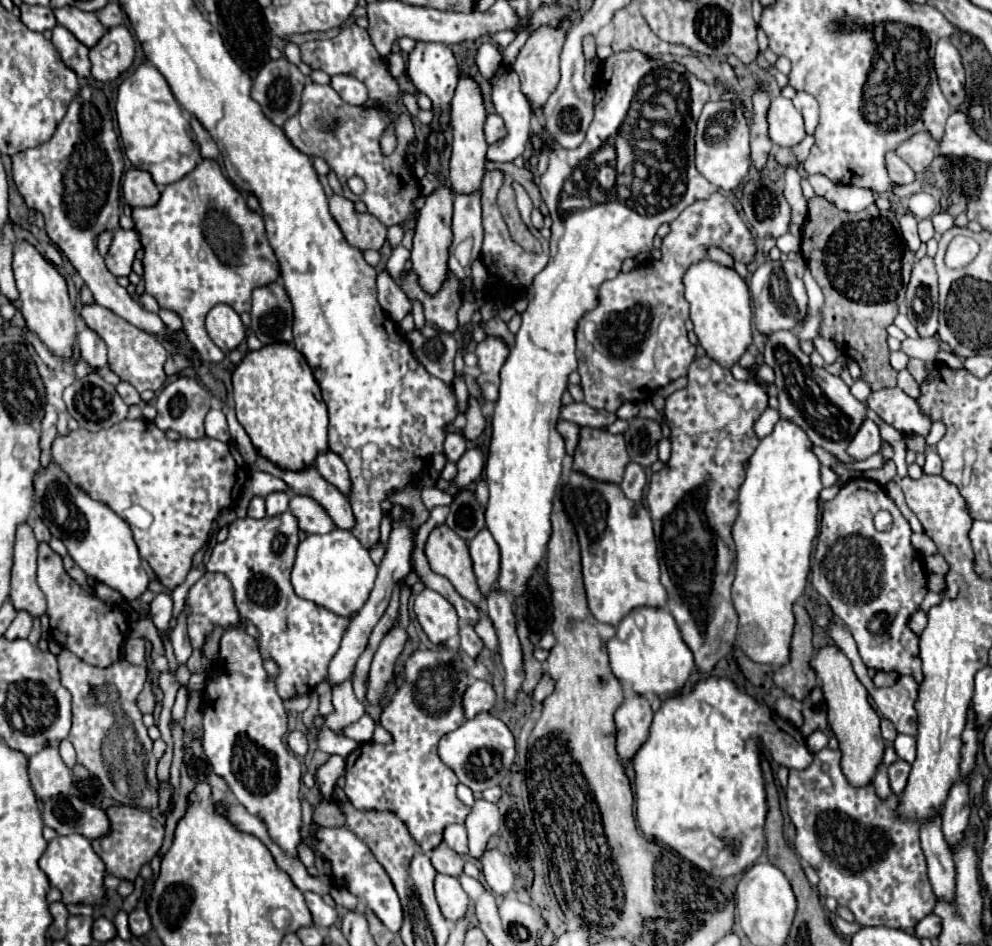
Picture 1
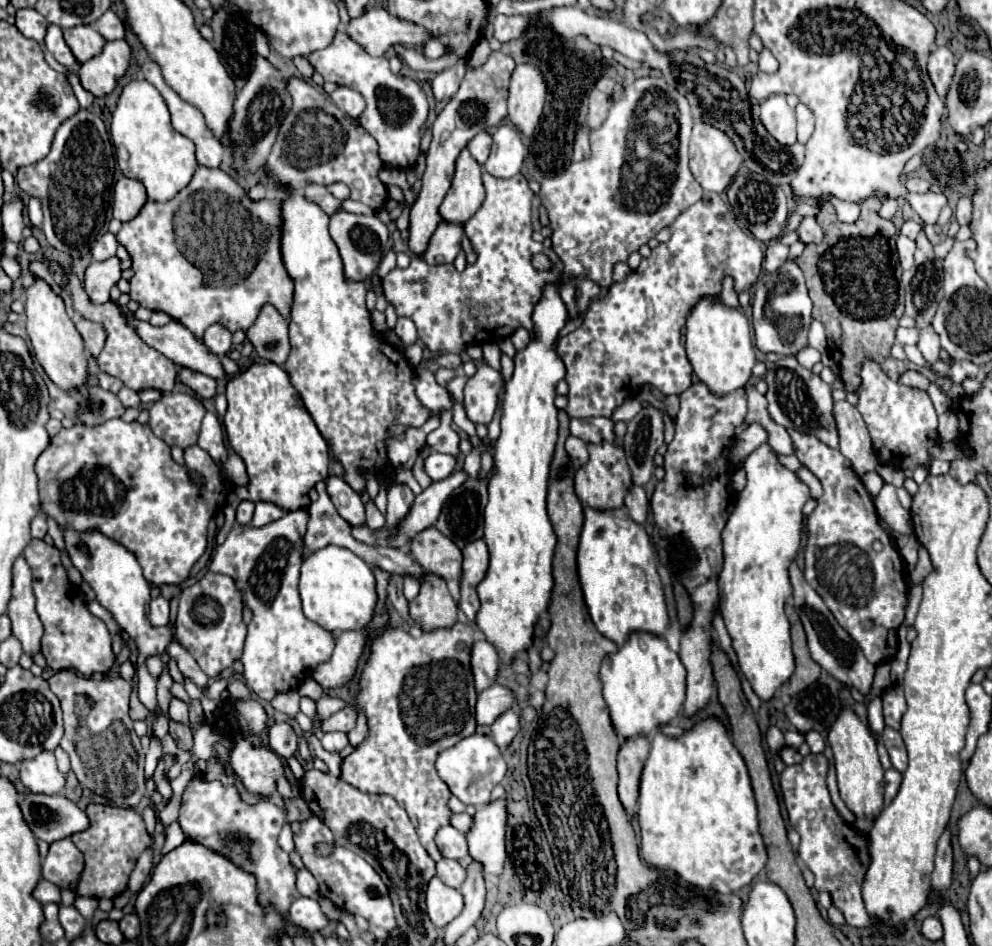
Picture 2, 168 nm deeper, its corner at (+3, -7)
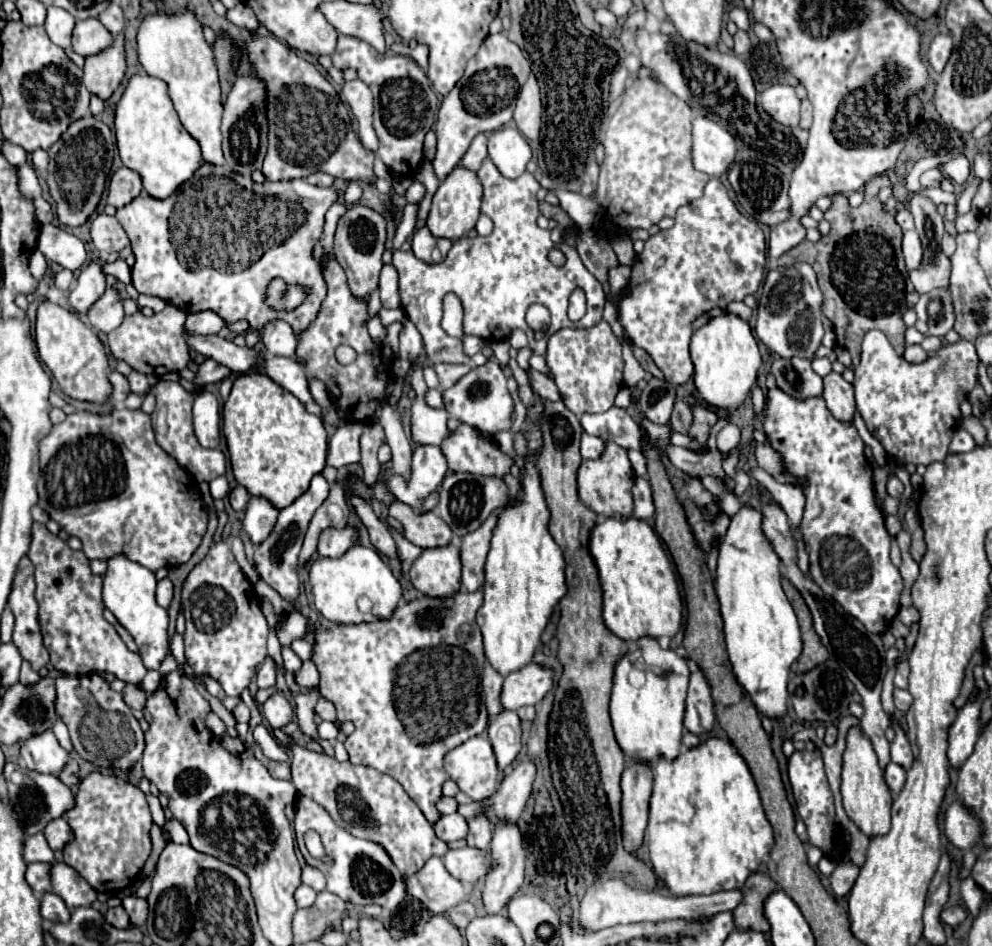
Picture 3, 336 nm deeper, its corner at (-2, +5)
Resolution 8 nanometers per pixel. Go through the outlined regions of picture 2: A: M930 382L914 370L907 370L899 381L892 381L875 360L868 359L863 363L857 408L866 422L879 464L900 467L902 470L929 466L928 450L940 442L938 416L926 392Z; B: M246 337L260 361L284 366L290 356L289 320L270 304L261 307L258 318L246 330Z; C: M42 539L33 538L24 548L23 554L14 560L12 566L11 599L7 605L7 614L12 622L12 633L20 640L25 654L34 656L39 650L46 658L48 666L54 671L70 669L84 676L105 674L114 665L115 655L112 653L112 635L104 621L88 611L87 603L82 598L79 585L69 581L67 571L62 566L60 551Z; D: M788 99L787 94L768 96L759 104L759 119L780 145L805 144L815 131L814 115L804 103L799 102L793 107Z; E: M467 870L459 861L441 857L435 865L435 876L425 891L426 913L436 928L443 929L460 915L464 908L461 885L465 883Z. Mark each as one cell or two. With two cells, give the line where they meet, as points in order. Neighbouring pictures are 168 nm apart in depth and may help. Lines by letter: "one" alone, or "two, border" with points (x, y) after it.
A: two, border (898, 381), (908, 386), (925, 390)
B: one
C: two, border (23, 554), (31, 573), (35, 611), (43, 625), (41, 649)
D: two, border (794, 107), (796, 124), (797, 141)
E: two, border (435, 876), (449, 886), (459, 890)

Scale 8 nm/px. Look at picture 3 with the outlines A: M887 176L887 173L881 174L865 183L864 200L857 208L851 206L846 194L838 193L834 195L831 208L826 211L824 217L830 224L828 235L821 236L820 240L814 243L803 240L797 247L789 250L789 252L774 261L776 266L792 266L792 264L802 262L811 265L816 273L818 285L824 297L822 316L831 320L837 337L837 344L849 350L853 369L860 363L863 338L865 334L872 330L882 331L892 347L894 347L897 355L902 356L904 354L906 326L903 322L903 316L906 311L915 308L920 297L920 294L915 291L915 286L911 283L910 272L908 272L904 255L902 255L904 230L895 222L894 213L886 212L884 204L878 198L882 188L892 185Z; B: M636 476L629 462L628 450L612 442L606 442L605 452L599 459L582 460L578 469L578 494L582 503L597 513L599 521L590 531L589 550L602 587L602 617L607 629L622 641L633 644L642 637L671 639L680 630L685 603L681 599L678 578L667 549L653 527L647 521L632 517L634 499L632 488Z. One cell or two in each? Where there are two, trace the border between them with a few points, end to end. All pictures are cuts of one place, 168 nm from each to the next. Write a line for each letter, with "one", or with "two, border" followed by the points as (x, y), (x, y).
A: one
B: two, border (631, 517), (622, 519), (615, 515), (609, 515), (599, 519)

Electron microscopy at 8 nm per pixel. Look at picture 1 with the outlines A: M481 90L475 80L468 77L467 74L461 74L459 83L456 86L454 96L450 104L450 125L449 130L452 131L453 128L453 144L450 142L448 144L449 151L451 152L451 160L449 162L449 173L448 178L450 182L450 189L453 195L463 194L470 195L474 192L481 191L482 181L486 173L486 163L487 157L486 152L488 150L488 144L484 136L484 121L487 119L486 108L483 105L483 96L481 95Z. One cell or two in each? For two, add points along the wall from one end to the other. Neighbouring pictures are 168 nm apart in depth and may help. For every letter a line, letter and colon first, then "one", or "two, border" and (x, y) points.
A: one

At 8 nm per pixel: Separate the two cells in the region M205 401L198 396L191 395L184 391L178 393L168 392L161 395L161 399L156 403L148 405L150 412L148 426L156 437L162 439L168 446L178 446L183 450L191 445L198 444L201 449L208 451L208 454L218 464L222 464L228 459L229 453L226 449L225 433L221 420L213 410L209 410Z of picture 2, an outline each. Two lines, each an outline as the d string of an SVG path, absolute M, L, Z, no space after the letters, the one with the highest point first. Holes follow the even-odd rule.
M184 391L178 393L168 392L161 395L161 399L156 403L148 405L150 412L148 426L154 432L156 437L162 439L168 446L178 446L183 450L187 447L197 444L200 436L201 422L205 413L209 411L205 401L201 400L198 396L191 395Z
M213 410L207 411L201 422L200 436L197 441L198 446L208 454L218 464L222 464L228 459L229 453L226 449L225 433L221 420Z

